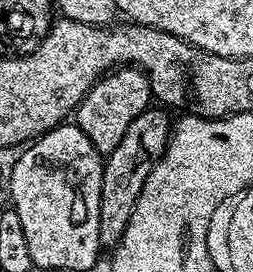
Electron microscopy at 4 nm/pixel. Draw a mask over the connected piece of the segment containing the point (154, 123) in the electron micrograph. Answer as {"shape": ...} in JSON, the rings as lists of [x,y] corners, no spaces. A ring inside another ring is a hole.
{"shape":[[[149,107],[126,127],[126,135],[122,135],[122,143],[107,154],[102,171],[102,195],[98,199],[98,235],[101,246],[105,250],[115,250],[126,231],[126,223],[130,223],[130,215],[138,203],[138,195],[142,195],[142,187],[146,187],[146,179],[155,167],[164,150],[168,148],[168,139],[172,135],[173,122],[163,113],[163,108]]]}

